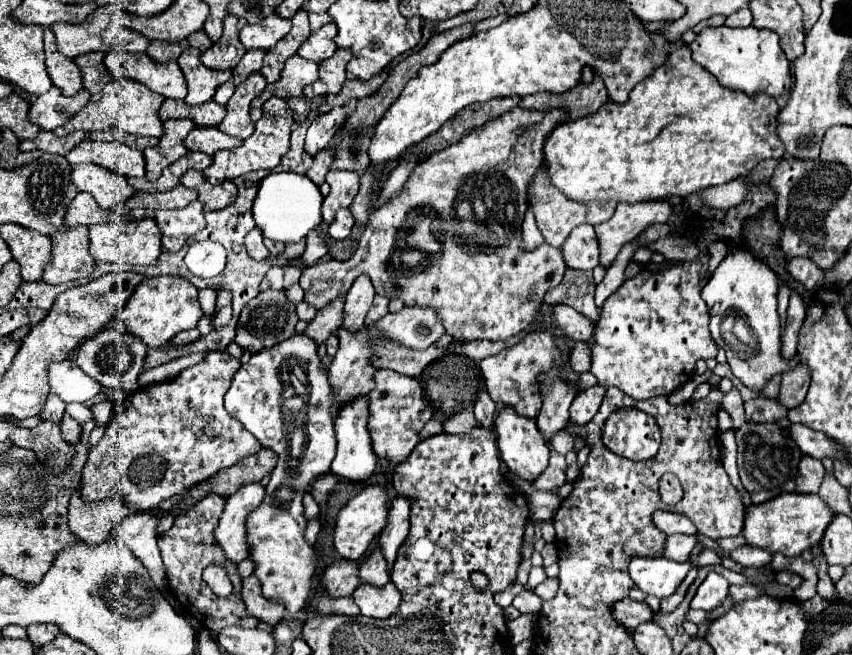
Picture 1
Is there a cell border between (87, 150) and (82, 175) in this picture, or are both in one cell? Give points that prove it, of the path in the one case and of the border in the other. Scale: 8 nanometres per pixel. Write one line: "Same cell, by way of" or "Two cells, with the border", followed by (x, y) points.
Two cells, with the border (73, 166), (92, 163), (92, 165), (97, 165), (98, 167), (109, 169), (110, 171), (114, 171), (114, 173), (123, 175), (127, 178)

